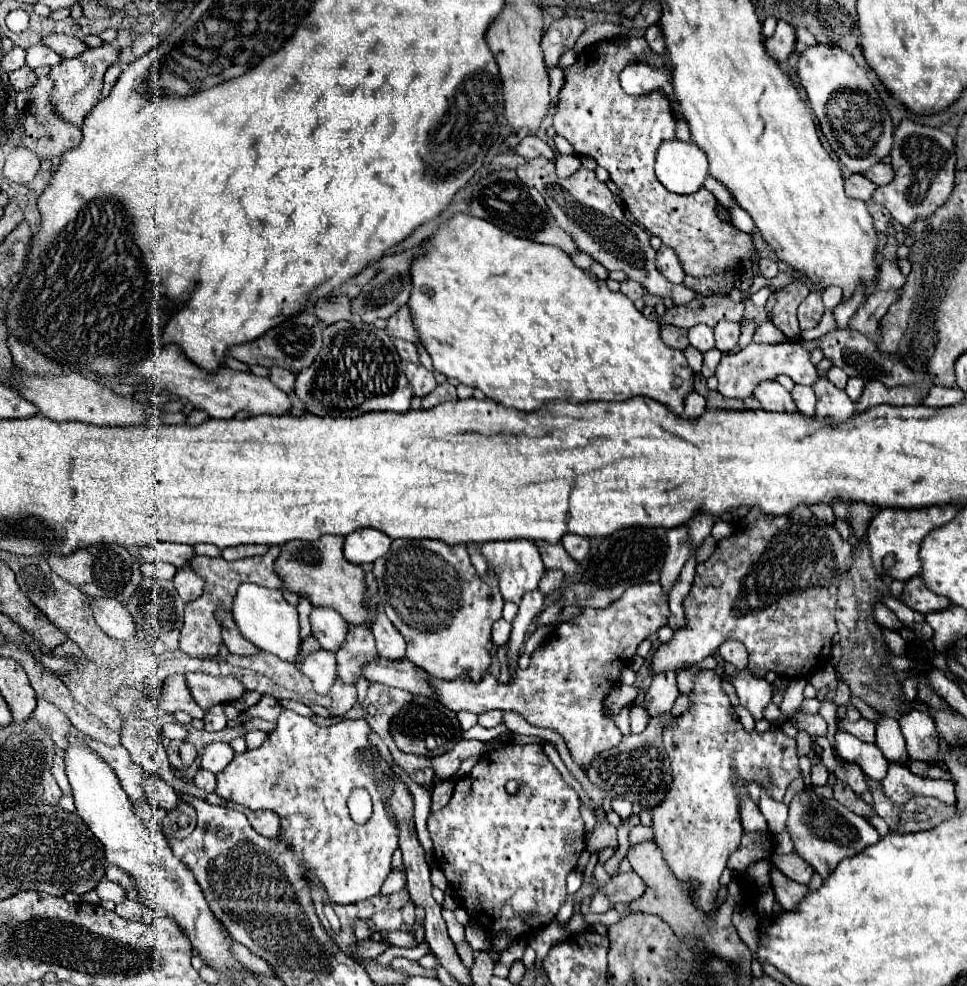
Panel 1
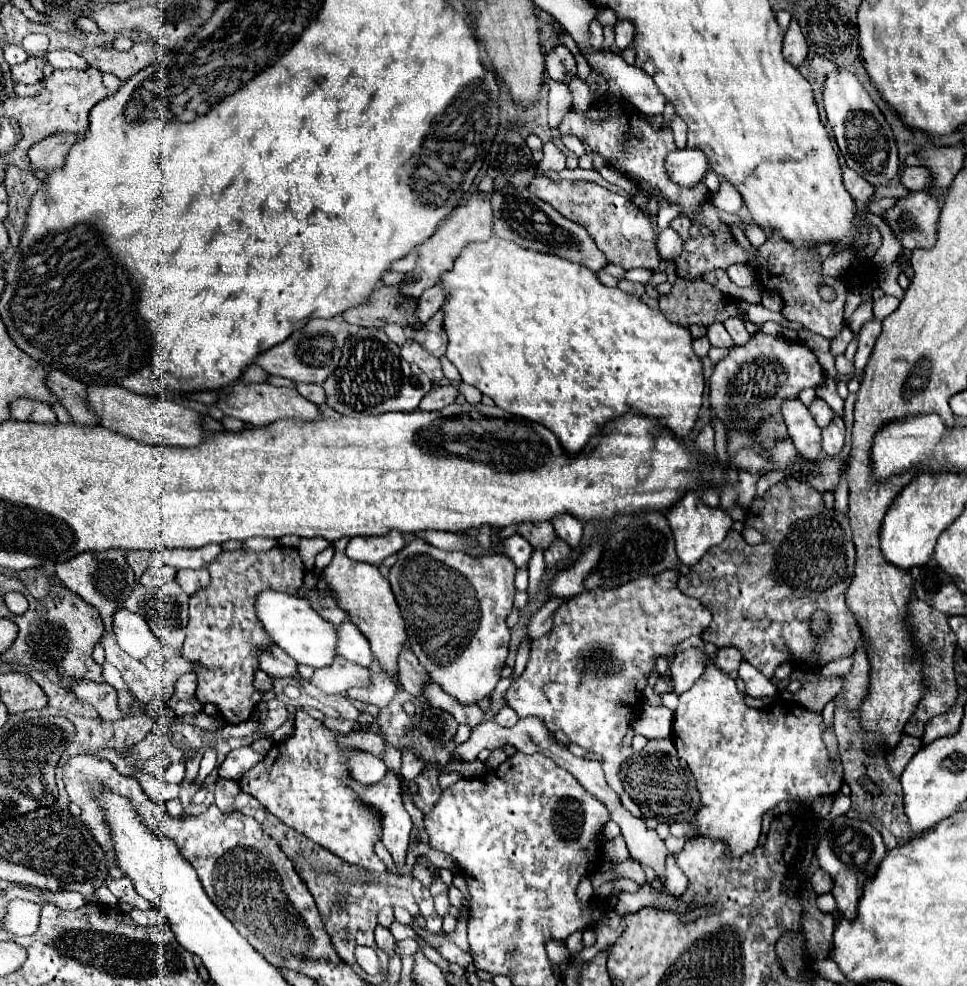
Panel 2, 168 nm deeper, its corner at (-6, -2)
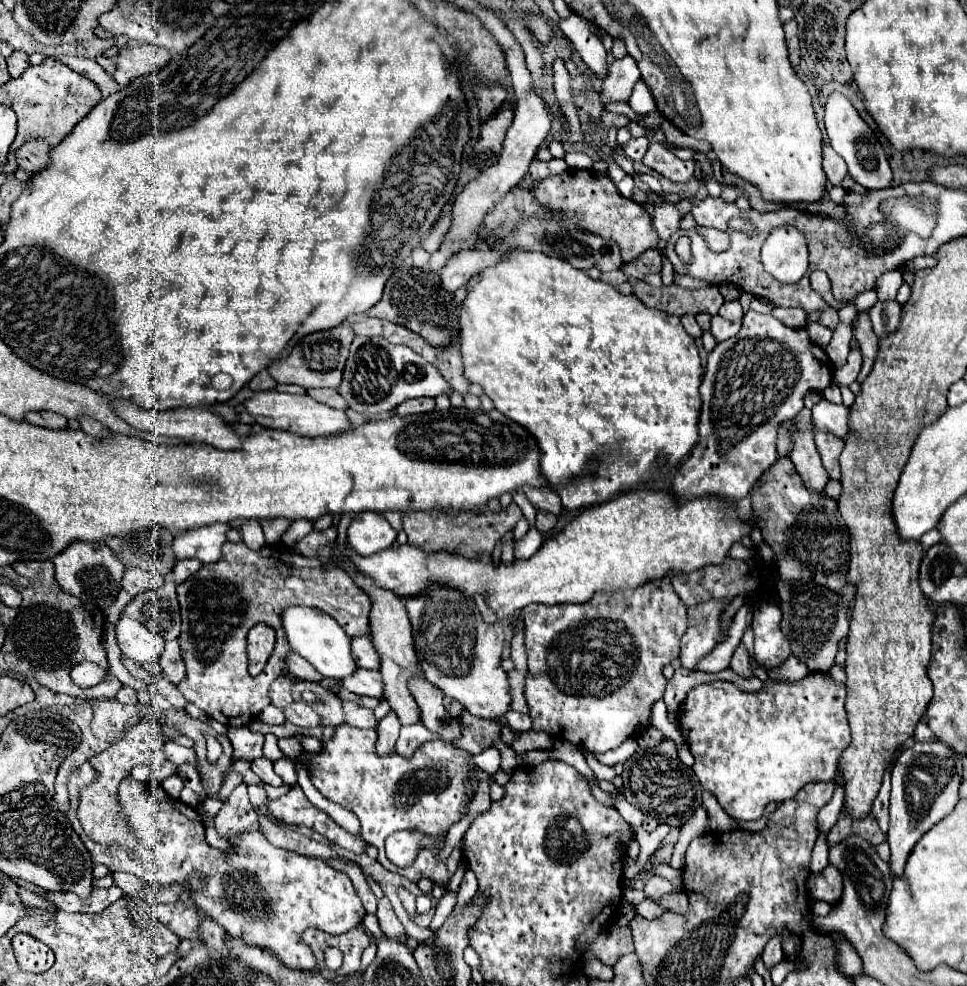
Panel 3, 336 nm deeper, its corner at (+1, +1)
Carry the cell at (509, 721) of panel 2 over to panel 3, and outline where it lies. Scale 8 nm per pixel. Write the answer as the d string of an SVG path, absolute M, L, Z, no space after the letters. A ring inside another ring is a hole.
M508 711L504 717L506 717L506 721L508 721L508 725L510 725L512 729L528 731L528 729L532 727L530 715L522 715L522 713L518 713L518 711Z

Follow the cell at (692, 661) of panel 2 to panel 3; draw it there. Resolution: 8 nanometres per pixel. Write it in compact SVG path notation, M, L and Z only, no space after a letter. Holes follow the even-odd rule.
M708 601L700 603L696 607L690 607L690 623L688 631L682 637L680 647L680 665L696 671L702 657L710 653L710 649L720 639L720 613L726 607L726 603L720 601Z

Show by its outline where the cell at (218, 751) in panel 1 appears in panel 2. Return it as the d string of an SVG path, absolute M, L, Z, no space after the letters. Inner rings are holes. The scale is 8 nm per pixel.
M241 746L225 758L225 762L219 768L219 776L227 780L241 780L245 772L249 772L253 766L261 762L261 758L263 754L255 752L251 746Z

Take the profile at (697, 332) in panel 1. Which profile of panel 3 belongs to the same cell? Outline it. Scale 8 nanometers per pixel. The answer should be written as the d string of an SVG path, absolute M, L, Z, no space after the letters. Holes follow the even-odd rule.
M720 315L712 317L712 329L710 329L710 333L714 335L714 339L716 339L718 343L722 343L722 341L734 337L734 335L738 335L738 331L740 331L740 323L726 321L726 319L722 319Z

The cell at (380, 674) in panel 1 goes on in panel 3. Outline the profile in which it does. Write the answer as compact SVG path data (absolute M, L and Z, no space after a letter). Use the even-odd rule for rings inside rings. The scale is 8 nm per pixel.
M468 711L460 713L460 723L462 723L462 735L458 739L454 739L452 745L456 749L468 751L472 755L478 755L484 749L488 749L492 739L496 735L500 735L500 725L496 721L478 719L478 717L470 715Z

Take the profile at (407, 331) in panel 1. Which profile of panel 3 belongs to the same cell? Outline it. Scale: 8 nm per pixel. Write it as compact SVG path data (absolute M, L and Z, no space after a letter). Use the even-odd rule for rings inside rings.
M460 251L458 255L454 255L440 271L438 271L438 283L444 291L454 293L456 289L460 289L472 275L476 275L478 271L484 271L486 267L490 267L492 263L496 263L498 259L502 259L502 255L506 255L508 251L496 253L496 251Z

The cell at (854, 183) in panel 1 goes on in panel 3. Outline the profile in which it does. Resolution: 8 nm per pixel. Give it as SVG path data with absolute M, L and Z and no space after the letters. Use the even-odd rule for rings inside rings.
M830 145L824 147L822 167L824 167L824 173L832 185L842 185L842 181L848 177L848 169L846 169L844 159Z

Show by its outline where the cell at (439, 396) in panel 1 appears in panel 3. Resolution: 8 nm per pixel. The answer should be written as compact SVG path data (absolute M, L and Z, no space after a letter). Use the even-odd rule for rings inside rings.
M418 397L418 399L410 399L406 403L400 403L396 407L398 415L414 415L414 413L430 413L436 407L434 399L426 399L426 397Z

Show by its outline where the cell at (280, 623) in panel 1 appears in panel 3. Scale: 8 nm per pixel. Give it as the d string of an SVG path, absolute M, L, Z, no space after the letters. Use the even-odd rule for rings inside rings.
M302 605L286 607L282 611L282 627L284 627L286 639L290 643L290 649L294 653L302 655L308 663L312 663L322 677L342 679L342 677L348 677L354 673L356 663L350 655L350 637L324 611L312 609L312 607L302 607Z

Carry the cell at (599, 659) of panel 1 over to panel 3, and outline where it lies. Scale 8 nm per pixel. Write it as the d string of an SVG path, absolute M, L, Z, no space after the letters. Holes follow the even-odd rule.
M662 577L662 579L652 579L646 581L634 589L626 589L626 591L616 591L616 593L606 593L600 591L598 595L594 595L590 601L586 603L562 603L562 605L528 605L524 607L524 623L526 623L526 651L528 651L528 677L526 677L526 687L524 687L524 697L528 701L530 707L530 715L534 717L532 721L532 729L534 731L544 731L550 735L560 735L582 747L582 749L590 749L592 753L606 753L610 749L616 749L624 739L628 737L638 737L644 729L650 727L650 709L654 705L654 701L664 697L664 689L666 689L666 679L662 677L662 667L668 665L670 661L678 659L680 653L680 639L686 633L686 623L688 623L688 607L680 601L680 597L676 595L676 591L672 589L670 577Z

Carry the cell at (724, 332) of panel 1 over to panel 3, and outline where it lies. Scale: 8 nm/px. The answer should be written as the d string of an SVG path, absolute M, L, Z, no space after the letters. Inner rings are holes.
M728 301L728 303L724 303L720 307L720 313L718 315L722 315L724 319L734 321L734 319L742 319L744 317L744 311L742 311L742 307L740 307L738 301Z

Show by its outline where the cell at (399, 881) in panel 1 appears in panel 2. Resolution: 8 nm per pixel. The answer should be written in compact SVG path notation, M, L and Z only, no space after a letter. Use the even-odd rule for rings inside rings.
M387 770L387 776L371 786L359 784L350 779L347 786L351 786L359 796L365 796L371 806L377 806L383 814L383 844L393 856L397 868L403 868L405 864L405 852L409 846L409 832L413 828L411 816L407 814L403 802L401 802L401 784L397 778L397 772Z

